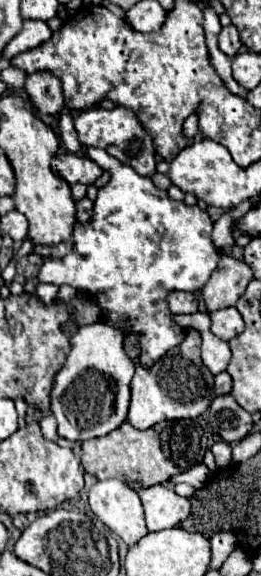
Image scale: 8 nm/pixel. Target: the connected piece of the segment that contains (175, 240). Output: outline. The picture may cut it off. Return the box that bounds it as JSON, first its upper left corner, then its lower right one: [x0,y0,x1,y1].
[38,147,220,367]

